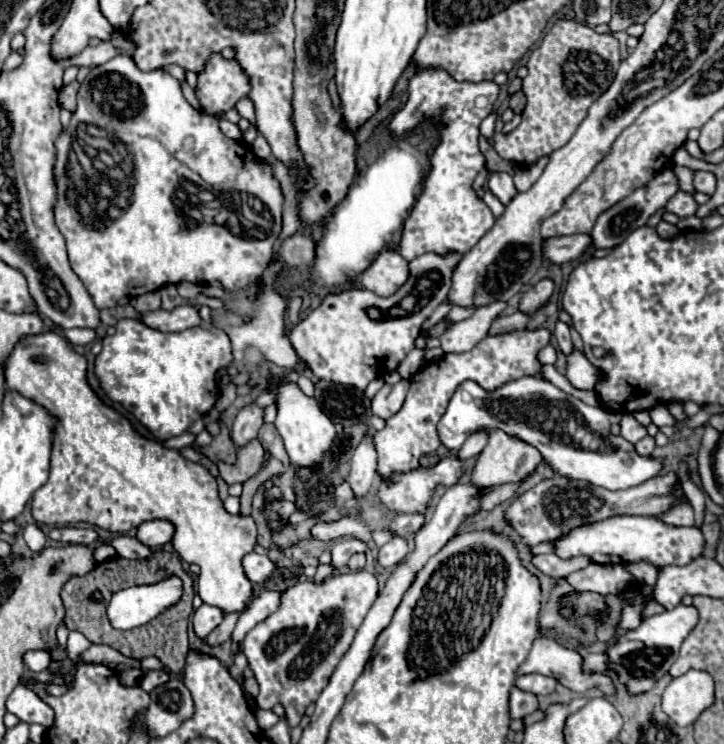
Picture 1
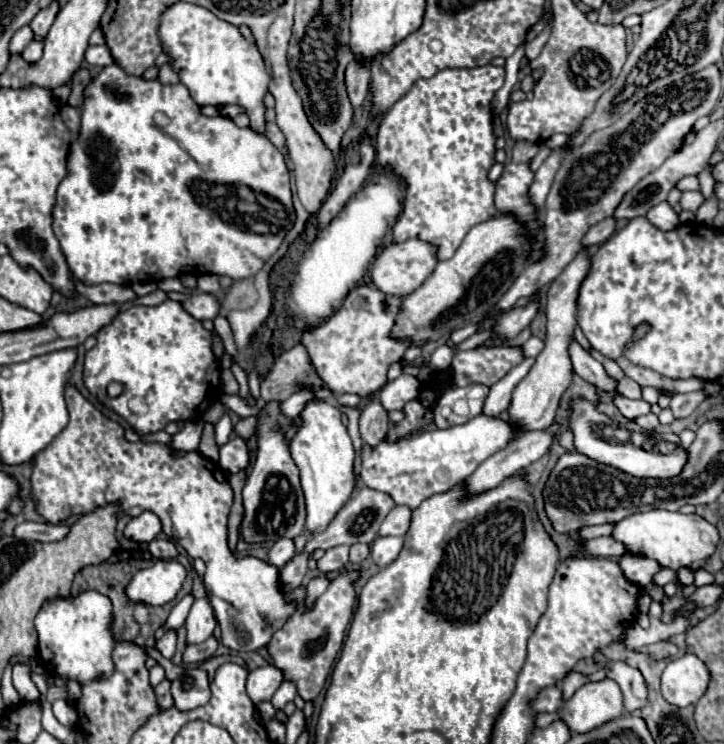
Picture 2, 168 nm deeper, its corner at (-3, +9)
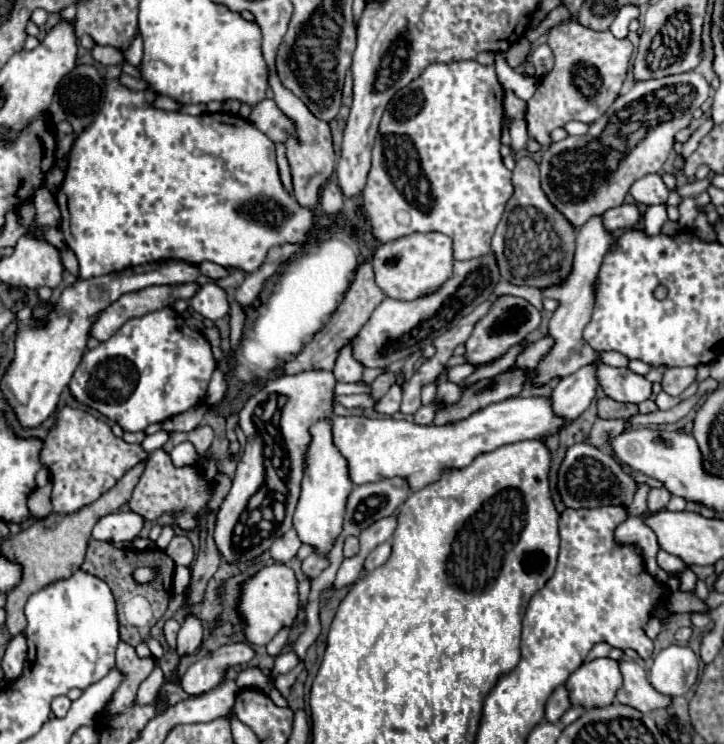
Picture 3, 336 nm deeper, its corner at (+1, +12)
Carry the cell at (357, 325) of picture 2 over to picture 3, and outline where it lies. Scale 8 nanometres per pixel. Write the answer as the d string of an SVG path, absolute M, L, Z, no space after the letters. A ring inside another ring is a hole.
M347 342L347 344L339 350L337 360L335 360L333 374L335 374L337 382L357 384L357 382L361 382L363 370L365 370L365 366L353 356L353 342Z

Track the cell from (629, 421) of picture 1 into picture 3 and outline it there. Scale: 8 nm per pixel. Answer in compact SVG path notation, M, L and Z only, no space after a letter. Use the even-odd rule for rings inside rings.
M597 362L595 368L597 382L609 398L625 404L641 404L651 398L651 384L643 376L633 374L629 368L613 368Z

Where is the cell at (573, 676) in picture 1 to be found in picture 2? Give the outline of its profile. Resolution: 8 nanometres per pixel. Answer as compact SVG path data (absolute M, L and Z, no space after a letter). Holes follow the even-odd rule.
M609 661L605 665L609 669L609 677L615 679L623 691L623 699L625 699L625 709L629 713L645 707L647 703L647 683L641 675L639 669L629 667L623 661Z

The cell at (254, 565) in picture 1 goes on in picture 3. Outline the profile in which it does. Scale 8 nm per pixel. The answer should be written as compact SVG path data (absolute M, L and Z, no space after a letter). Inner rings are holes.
M289 530L289 532L285 532L281 538L277 538L273 542L269 552L271 552L271 558L275 562L287 562L287 560L291 560L297 554L299 546L301 546L301 540L299 540L297 532Z

